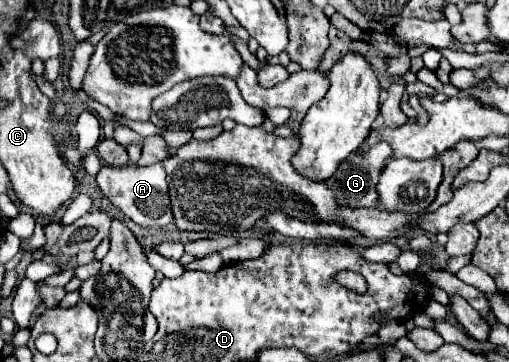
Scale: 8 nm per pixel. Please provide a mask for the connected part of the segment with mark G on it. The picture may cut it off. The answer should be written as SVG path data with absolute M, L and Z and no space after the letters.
M387 142L381 144L373 144L373 148L369 148L369 152L353 152L353 156L349 156L349 160L343 160L341 168L337 168L337 172L327 180L329 188L333 188L337 206L349 206L349 208L381 208L381 204L377 204L377 182L381 176L381 168L385 168L385 162L393 156L393 150L389 148Z

